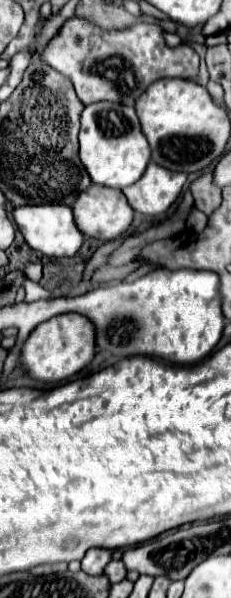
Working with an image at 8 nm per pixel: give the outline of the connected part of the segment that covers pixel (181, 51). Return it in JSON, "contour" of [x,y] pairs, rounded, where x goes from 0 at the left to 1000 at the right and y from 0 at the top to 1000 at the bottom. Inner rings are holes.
{"contour":[[[299,30],[238,64],[212,67],[177,87],[177,100],[290,127],[342,167],[403,174],[437,167],[576,177],[645,140],[688,130],[844,130],[861,117],[861,94],[827,77],[775,74],[758,80],[714,74],[706,47],[680,40],[602,37],[515,54],[446,54],[420,43]]]}

